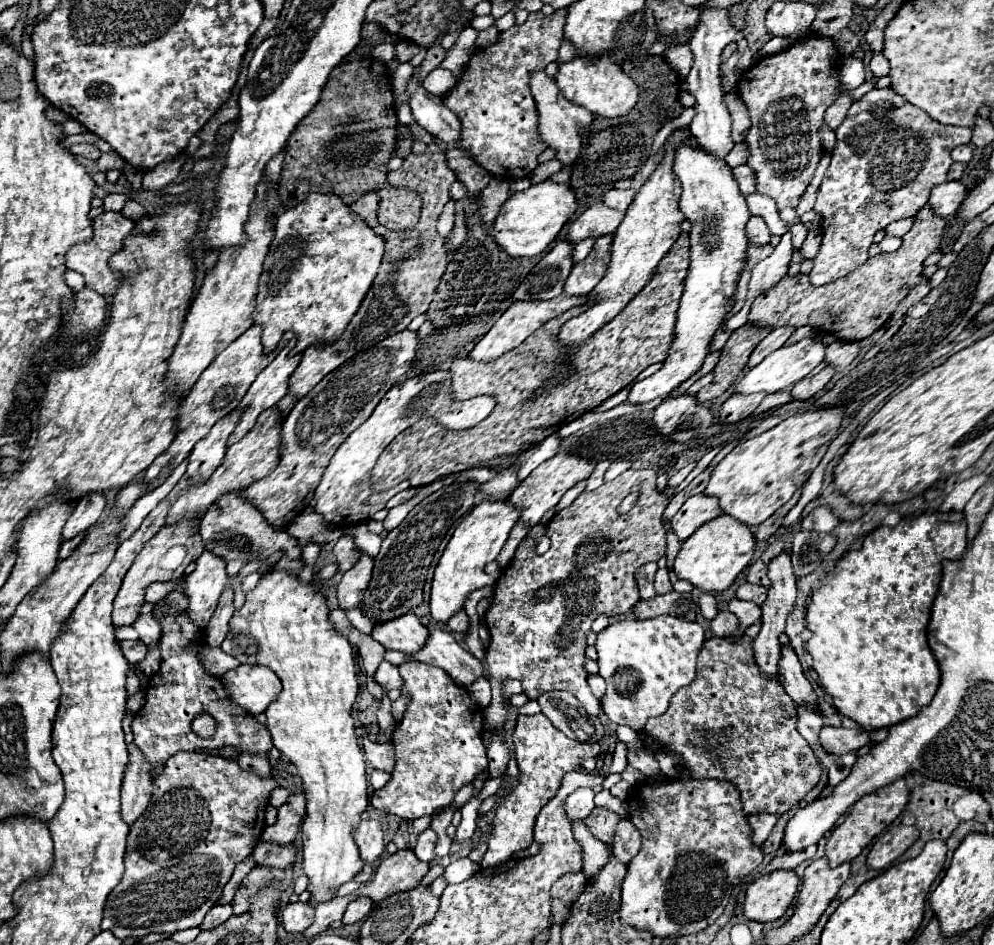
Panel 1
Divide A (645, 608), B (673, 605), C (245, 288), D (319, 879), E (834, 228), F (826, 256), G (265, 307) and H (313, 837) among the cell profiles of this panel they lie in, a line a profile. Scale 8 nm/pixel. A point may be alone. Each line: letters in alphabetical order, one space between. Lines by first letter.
A B
C
D H
E F
G

